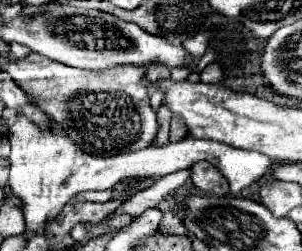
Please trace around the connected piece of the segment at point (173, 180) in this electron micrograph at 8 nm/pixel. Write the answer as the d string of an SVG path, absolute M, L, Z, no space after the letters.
M189 168L185 170L179 170L179 172L173 172L165 178L159 178L151 188L143 190L143 192L137 192L129 202L125 202L115 214L121 214L121 212L127 212L129 216L141 216L147 208L153 208L157 206L169 192L177 190L179 186L185 184L185 180L189 178Z

